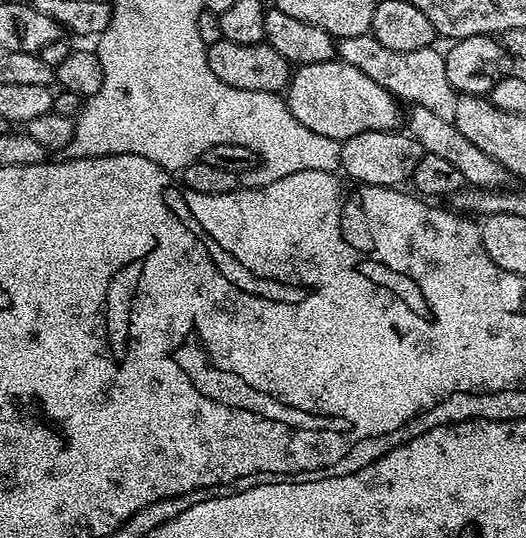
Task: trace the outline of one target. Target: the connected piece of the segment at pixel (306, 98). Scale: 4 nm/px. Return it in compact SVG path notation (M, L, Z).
M339 58L318 65L297 66L288 80L286 102L290 113L306 129L341 141L367 131L395 131L402 123L401 104L396 96L378 85L378 81L370 81L362 69L341 63Z

